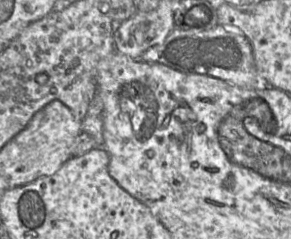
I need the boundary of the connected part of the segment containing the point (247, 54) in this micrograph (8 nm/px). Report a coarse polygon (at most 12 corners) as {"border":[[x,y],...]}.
{"border":[[174,28],[139,59],[241,88],[260,83],[247,37]]}

